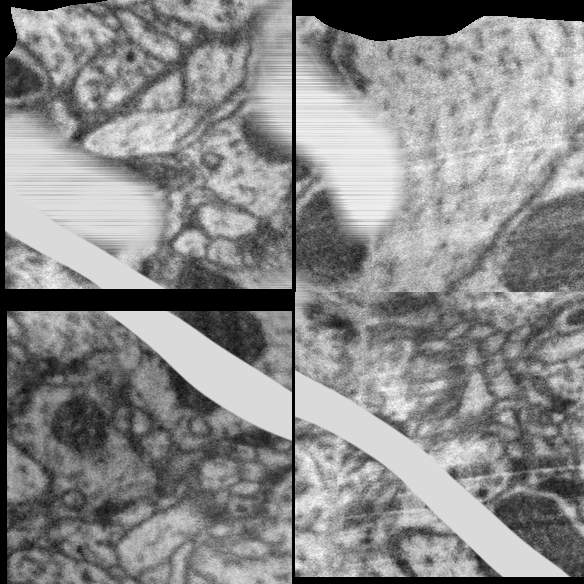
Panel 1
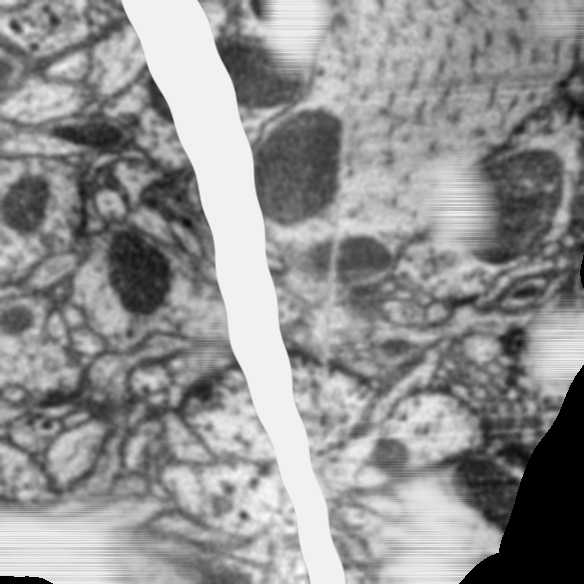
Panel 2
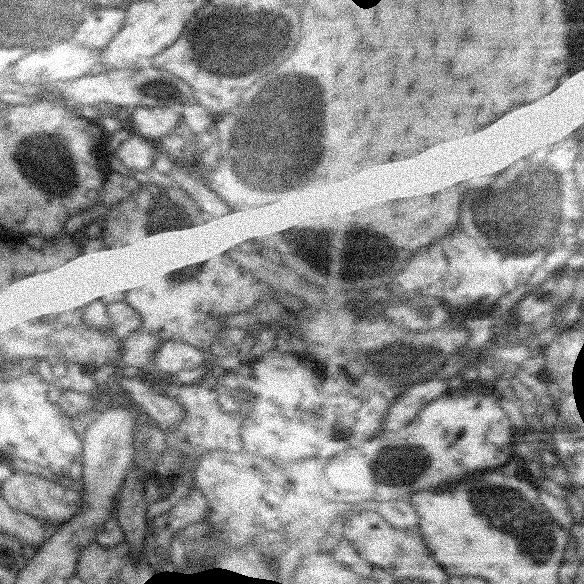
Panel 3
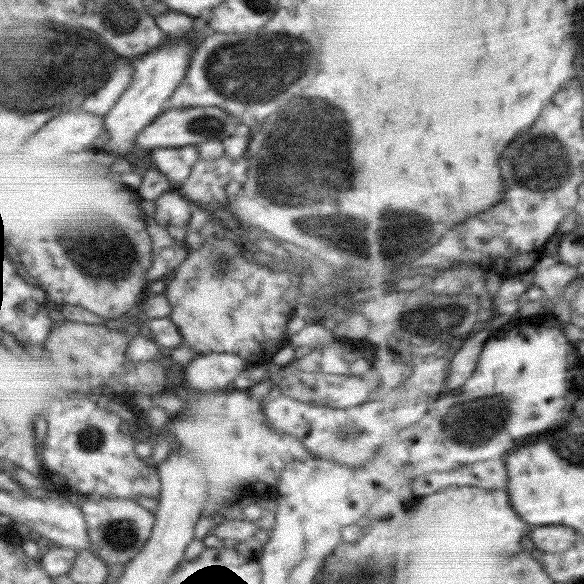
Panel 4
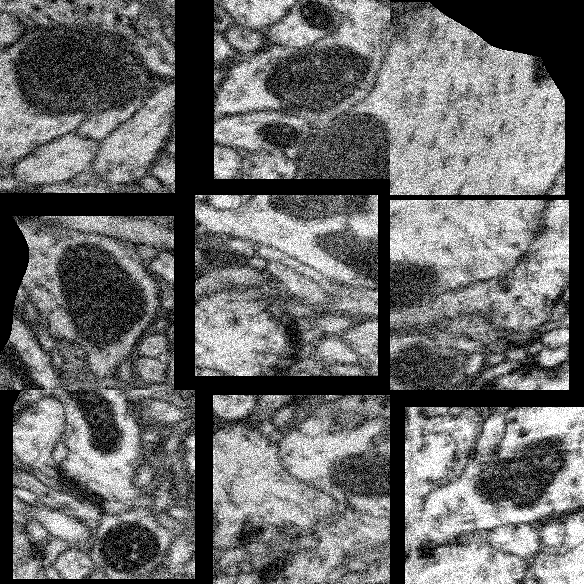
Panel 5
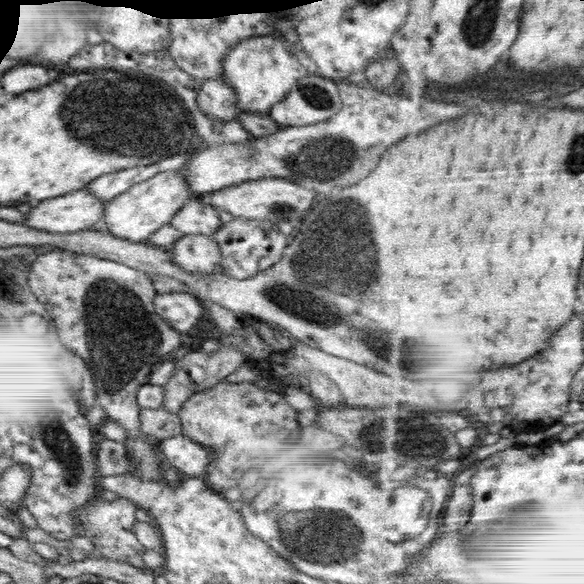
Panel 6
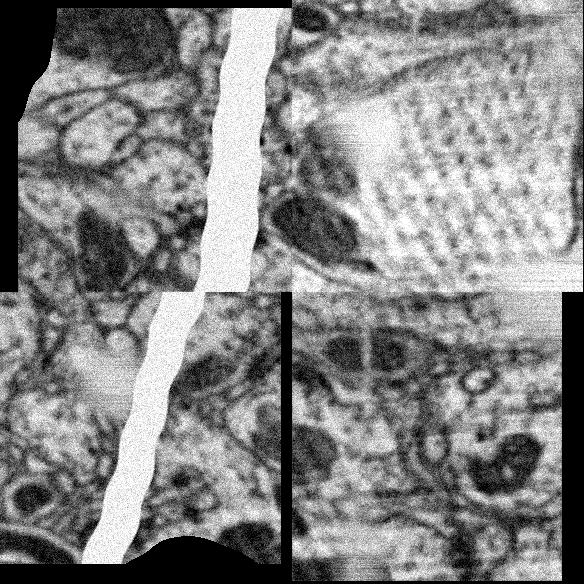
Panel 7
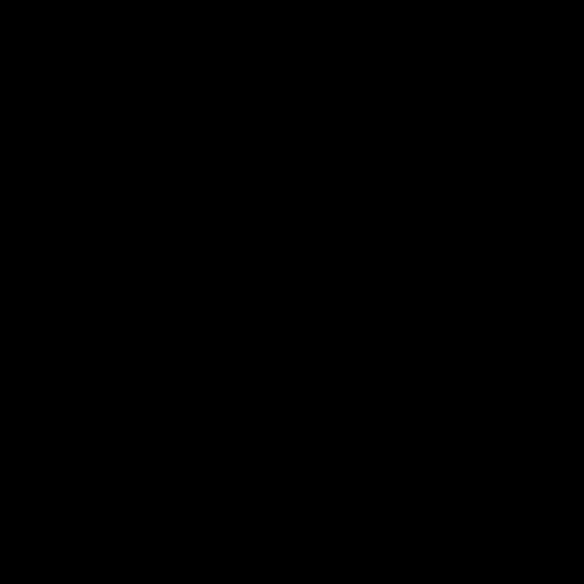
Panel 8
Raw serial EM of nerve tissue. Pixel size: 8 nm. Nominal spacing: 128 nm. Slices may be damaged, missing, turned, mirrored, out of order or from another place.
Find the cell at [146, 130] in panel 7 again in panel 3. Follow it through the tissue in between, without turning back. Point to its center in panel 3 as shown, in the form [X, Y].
[150, 122]

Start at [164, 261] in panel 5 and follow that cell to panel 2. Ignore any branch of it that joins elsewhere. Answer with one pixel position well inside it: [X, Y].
[111, 203]

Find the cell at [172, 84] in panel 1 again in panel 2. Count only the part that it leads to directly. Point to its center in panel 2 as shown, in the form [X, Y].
[73, 67]

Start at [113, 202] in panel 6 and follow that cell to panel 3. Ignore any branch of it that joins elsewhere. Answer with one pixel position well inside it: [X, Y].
[151, 26]

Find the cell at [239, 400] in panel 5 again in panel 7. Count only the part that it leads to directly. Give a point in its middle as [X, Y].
[120, 342]

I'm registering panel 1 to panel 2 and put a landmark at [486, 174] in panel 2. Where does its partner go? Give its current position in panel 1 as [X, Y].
[532, 227]

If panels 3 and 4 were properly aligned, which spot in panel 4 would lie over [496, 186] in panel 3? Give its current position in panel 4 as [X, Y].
[517, 138]

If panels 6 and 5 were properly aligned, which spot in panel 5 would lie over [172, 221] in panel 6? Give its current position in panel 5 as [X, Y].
[143, 166]

